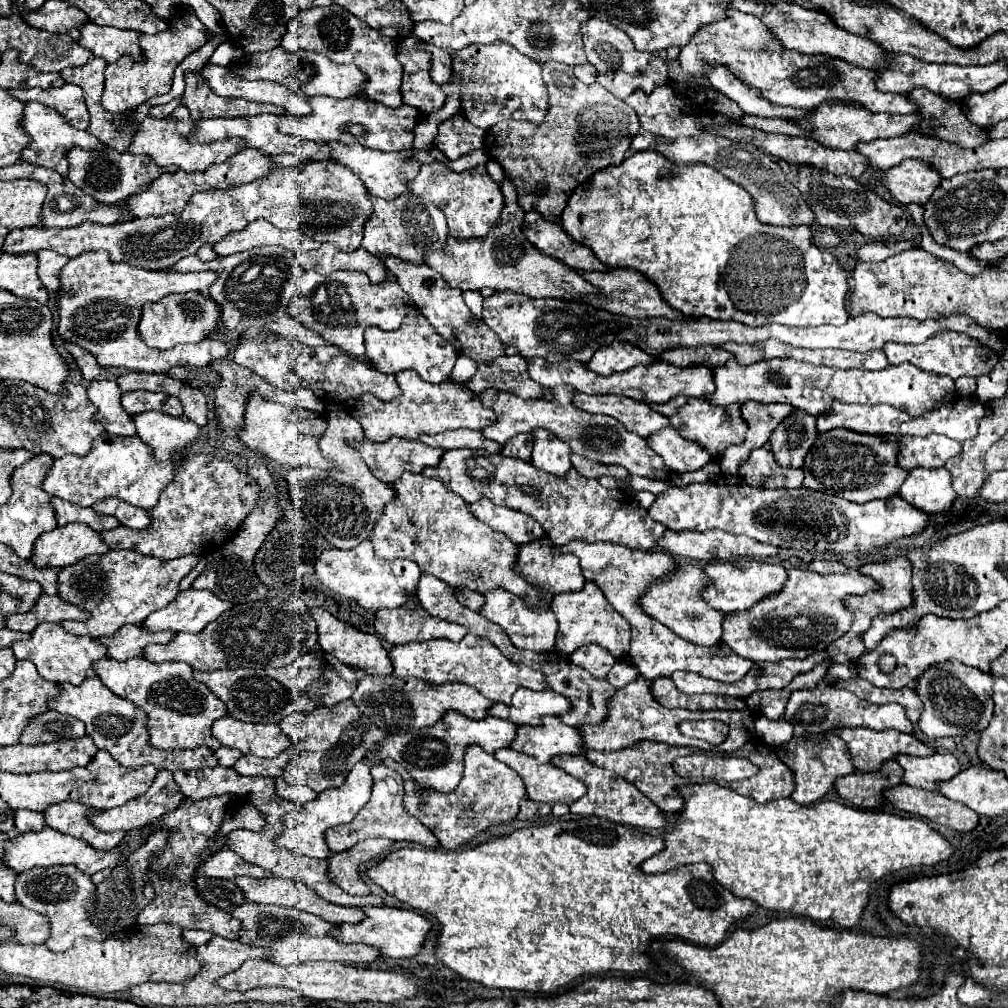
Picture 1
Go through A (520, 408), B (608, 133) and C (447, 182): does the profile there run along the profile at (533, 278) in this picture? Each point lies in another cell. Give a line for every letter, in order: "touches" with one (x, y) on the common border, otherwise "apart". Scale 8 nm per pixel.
A: apart
B: touches (515, 193)
C: touches (491, 225)

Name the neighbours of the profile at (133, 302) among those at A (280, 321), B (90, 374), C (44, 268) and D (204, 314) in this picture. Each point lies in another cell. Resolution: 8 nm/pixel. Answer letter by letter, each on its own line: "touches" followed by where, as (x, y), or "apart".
A: touches (196, 271)
B: touches (88, 351)
C: touches (58, 277)
D: touches (160, 300)

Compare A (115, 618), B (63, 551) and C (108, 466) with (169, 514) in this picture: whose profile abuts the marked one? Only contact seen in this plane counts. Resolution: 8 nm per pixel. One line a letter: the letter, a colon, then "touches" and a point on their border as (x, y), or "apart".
A: touches (155, 556)
B: touches (103, 541)
C: touches (166, 484)

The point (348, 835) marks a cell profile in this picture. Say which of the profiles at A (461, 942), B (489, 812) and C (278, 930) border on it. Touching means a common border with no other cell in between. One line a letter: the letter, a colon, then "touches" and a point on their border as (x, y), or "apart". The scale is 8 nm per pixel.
A: touches (430, 849)
B: touches (403, 805)
C: apart

